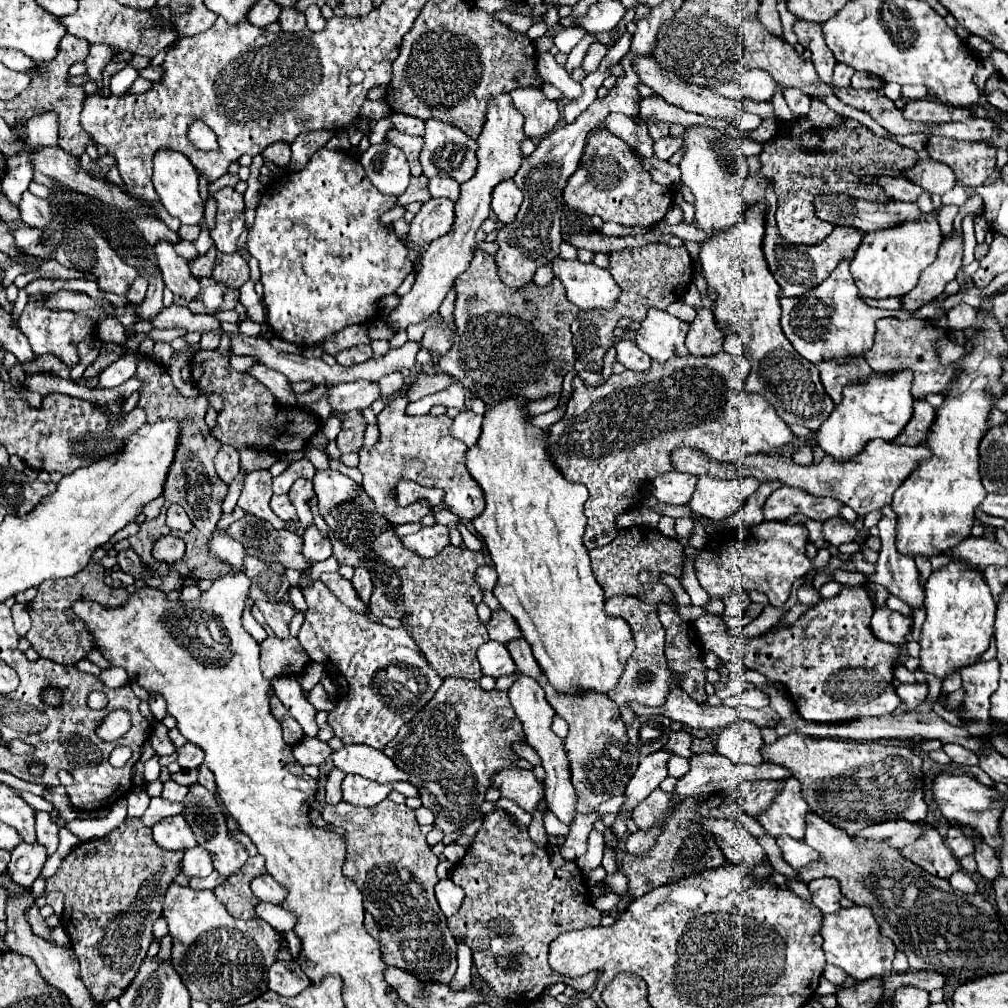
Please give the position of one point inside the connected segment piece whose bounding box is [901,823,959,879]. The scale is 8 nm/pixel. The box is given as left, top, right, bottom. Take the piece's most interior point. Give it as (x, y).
(929, 851)

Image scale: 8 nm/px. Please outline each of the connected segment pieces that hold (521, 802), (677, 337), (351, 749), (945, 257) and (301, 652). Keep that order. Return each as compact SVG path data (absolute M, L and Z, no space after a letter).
M505 767L499 773L495 773L495 779L491 783L501 791L503 797L515 801L521 809L527 813L535 813L543 801L543 783L535 779L535 775L527 769L519 767Z
M649 309L641 329L635 335L635 343L641 351L649 353L655 361L667 361L671 357L689 355L685 347L685 337L689 333L689 323L667 311Z
M349 743L331 753L331 761L335 767L345 773L355 773L379 783L407 781L407 775L397 769L397 765L383 755L383 751L373 749L361 743Z
M953 231L951 237L943 237L937 259L933 261L933 265L929 265L929 269L925 269L925 273L921 273L917 287L903 297L903 309L913 313L921 305L941 295L945 285L951 279L955 279L961 267L961 257L963 257L963 235Z
M267 637L261 643L261 671L265 677L297 677L297 673L303 673L311 665L309 655L297 641L297 637L277 639Z

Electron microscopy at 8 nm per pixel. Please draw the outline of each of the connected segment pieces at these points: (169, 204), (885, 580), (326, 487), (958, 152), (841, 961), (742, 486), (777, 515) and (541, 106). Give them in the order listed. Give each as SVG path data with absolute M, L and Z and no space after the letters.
M157 151L153 159L153 185L163 207L185 225L199 225L203 219L203 199L199 195L199 175L191 161L177 151Z
M889 505L883 509L883 517L877 527L881 533L881 549L877 559L877 571L871 581L887 587L889 593L899 597L913 609L925 607L925 589L919 581L915 561L911 557L901 557L893 545L895 521Z
M333 469L317 471L317 475L313 479L313 487L317 493L321 517L329 515L333 511L333 507L353 501L363 493L361 483L355 483L351 477L339 473L339 471L333 471Z
M931 137L927 141L927 153L933 161L949 165L959 185L965 187L983 185L995 167L995 149L991 145Z
M853 905L851 909L841 909L833 915L825 915L821 935L823 935L823 951L825 955L829 955L829 963L845 969L849 977L865 981L871 977L889 975L893 971L891 961L895 955L895 945L889 937L881 935L871 909Z
M699 477L697 489L691 497L689 507L705 515L713 521L723 521L731 515L735 515L747 499L757 491L759 481L755 477L741 477L733 481L721 481L711 477Z
M781 487L781 489L773 491L773 493L767 497L767 501L765 501L765 505L761 507L761 511L763 511L765 521L783 521L783 519L787 519L787 517L791 517L791 515L795 515L795 513L803 513L805 517L823 523L823 521L827 521L829 517L837 517L839 511L841 511L841 507L843 507L843 503L837 501L837 499L833 499L833 497L815 497L815 495L811 495L811 493L803 491L803 489Z
M519 87L511 93L515 109L525 117L525 135L529 139L551 133L559 121L557 101L545 97L537 87Z

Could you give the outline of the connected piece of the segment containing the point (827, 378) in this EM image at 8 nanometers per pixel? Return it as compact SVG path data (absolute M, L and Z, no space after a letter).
M865 359L851 361L849 365L833 365L833 361L823 361L817 367L823 387L835 405L841 403L841 391L845 385L861 385L873 373L873 369L865 363Z

